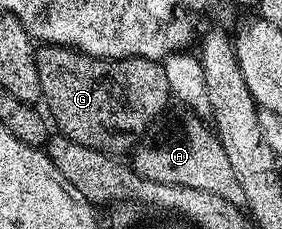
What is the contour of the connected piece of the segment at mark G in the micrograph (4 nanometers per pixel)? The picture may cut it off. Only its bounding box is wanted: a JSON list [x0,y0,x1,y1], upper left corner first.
[36,44,170,152]

